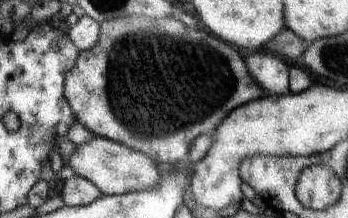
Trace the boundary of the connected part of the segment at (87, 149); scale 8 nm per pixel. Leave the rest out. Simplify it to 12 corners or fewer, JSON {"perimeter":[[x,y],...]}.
{"perimeter":[[96,135],[66,165],[101,195],[143,191],[162,167]]}

